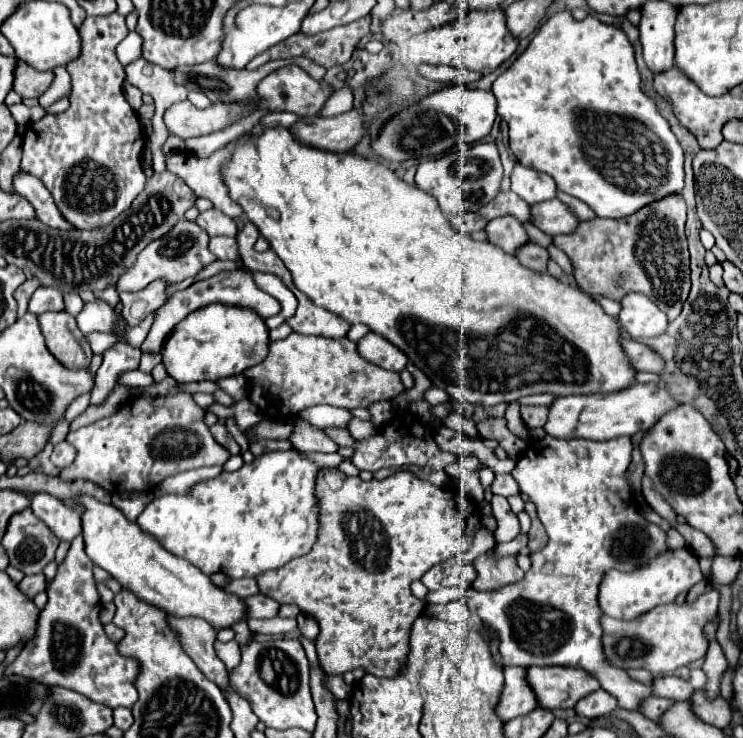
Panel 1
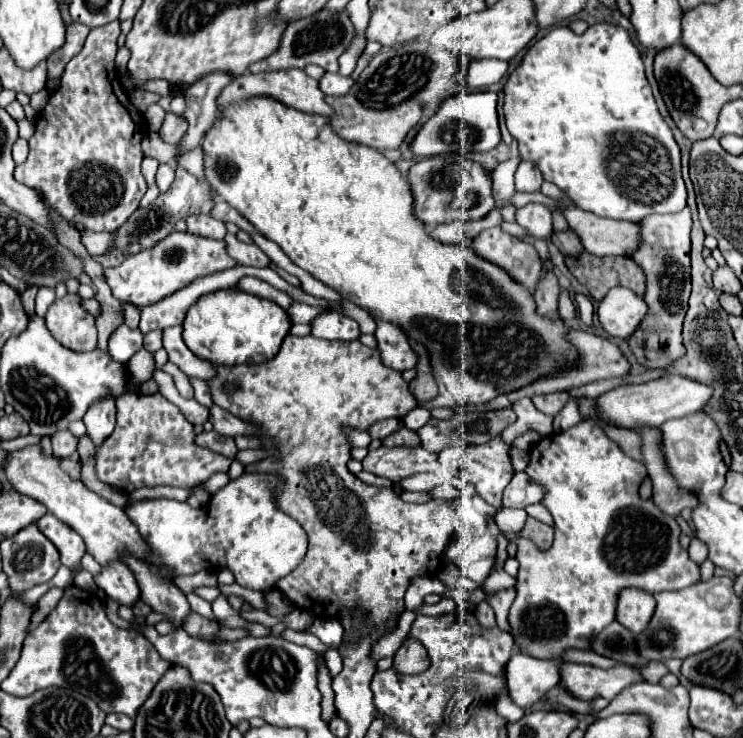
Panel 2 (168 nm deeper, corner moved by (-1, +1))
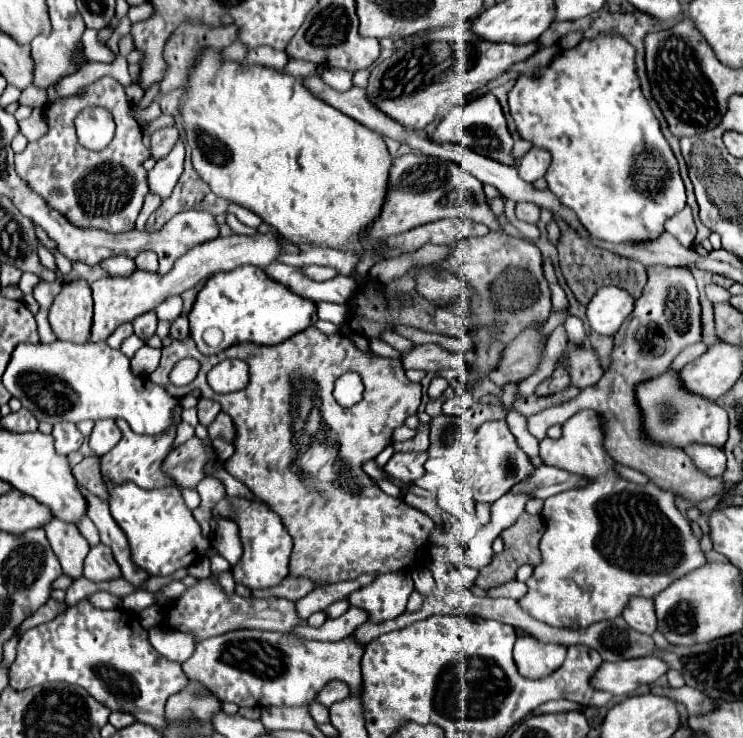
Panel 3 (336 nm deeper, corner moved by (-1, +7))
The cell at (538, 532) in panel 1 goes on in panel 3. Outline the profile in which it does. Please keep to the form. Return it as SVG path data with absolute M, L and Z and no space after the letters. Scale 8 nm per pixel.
M523 514L519 516L519 520L515 524L511 524L509 528L505 528L501 532L501 538L505 542L505 550L497 556L493 556L491 564L485 566L477 578L477 586L483 588L483 590L489 590L489 588L497 588L497 586L503 586L511 580L515 580L515 572L519 566L523 564L539 564L541 562L541 552L539 552L539 540L545 532L545 520L541 516L531 516L531 514Z

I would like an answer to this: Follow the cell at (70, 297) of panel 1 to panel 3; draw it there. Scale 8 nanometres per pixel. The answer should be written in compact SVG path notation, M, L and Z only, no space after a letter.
M41 243L38 246L37 253L41 263L45 265L45 267L52 271L57 270L53 254L49 250L47 250Z

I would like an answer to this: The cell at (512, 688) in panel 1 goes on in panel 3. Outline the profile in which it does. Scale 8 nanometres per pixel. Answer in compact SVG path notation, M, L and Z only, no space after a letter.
M521 636L515 642L515 664L523 676L541 678L557 670L567 654L567 646L541 642L533 636Z

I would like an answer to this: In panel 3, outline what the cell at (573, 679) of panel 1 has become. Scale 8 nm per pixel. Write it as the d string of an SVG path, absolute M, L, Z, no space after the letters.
M657 656L603 662L601 672L593 678L593 686L607 690L613 696L631 696L641 684L653 684L667 672L669 666Z

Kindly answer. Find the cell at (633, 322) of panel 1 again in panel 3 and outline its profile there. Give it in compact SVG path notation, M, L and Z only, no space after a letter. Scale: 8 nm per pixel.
M601 286L587 304L589 326L597 334L615 334L623 320L631 314L635 300L629 292L617 286Z

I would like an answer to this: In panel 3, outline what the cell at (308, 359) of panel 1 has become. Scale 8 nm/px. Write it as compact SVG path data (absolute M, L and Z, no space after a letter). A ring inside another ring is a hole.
M311 326L311 328L307 328L307 330L303 330L303 332L299 332L299 334L291 336L291 338L287 338L285 342L275 344L275 346L259 346L259 344L253 344L253 342L241 342L241 344L233 344L231 348L227 348L225 352L221 352L221 354L217 354L217 356L205 356L205 354L197 352L193 338L187 336L185 340L175 340L169 348L163 350L161 362L159 362L157 370L155 370L153 374L149 374L149 378L151 378L155 384L165 386L167 392L169 392L171 396L175 396L175 398L181 398L181 396L185 396L185 394L189 394L189 392L193 392L193 390L199 390L205 398L213 398L215 402L219 402L221 408L223 408L223 412L227 412L227 414L231 416L231 420L233 420L233 424L235 424L235 438L233 438L235 452L233 452L233 456L231 456L229 460L225 460L225 470L227 470L233 478L237 478L239 482L243 482L261 502L265 502L273 512L277 512L277 514L281 516L281 520L283 520L287 532L291 534L291 538L293 538L293 542L295 542L295 546L293 546L293 556L291 556L291 574L293 574L293 576L305 576L305 578L317 580L317 582L321 582L321 584L335 584L335 582L341 582L341 580L353 580L353 578L365 574L365 572L385 574L385 572L403 570L403 568L413 569L418 565L420 560L424 558L425 547L429 544L427 538L429 538L429 534L431 534L431 530L433 530L433 526L435 526L433 520L431 520L427 514L423 514L421 510L407 506L403 500L391 498L391 496L387 496L385 492L381 492L379 486L375 484L375 480L371 480L371 478L363 472L363 468L361 468L363 462L374 460L387 445L393 442L393 440L391 440L393 430L399 428L399 426L403 426L405 418L411 416L411 414L415 414L417 408L419 408L419 404L421 404L421 384L415 384L415 382L409 382L409 380L407 380L405 370L403 370L403 366L401 366L399 360L389 360L389 358L381 358L381 356L365 356L361 350L357 350L357 348L351 344L349 338L343 338L343 336L327 336L327 334L323 334L321 330L317 330L315 326ZM183 358L195 358L195 360L199 360L201 370L199 370L199 376L197 376L191 384L187 384L187 386L183 386L183 388L177 388L177 386L173 386L173 384L169 382L167 376L169 376L171 368L175 366L175 362L177 362L177 360L183 360ZM225 358L239 358L239 360L247 362L247 366L249 366L249 384L247 384L243 390L239 390L239 392L217 394L217 392L213 392L213 390L209 388L206 376L207 372L213 368L213 360L225 360ZM349 370L355 370L355 372L361 374L361 380L363 380L363 384L365 384L365 392L363 392L363 400L361 400L359 404L355 404L355 406L351 406L351 408L343 408L343 406L339 406L339 404L333 400L333 384L335 384L335 380L337 380L341 374L345 374L345 372L349 372Z

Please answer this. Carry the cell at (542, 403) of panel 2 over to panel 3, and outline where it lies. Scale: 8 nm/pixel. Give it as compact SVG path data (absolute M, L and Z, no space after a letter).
M557 366L555 372L551 374L551 378L543 380L543 382L537 386L535 394L537 394L537 396L549 396L549 394L555 394L555 392L565 390L567 386L569 386L569 372L567 372L565 366Z

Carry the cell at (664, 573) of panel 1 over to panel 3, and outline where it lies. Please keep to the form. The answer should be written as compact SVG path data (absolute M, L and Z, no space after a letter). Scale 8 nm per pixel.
M635 596L633 600L629 600L629 604L625 606L625 612L623 612L623 618L633 630L637 630L641 634L653 634L657 630L653 600L649 600L649 598Z

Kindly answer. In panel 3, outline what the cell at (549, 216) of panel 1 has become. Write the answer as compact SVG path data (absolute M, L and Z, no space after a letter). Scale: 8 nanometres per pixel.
M517 202L515 216L517 216L517 220L535 224L539 220L539 206L533 204L533 202Z

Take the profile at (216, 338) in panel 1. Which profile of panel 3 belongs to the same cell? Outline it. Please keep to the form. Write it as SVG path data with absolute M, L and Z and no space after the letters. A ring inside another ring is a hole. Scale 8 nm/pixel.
M239 266L231 272L219 272L217 276L211 276L199 292L197 302L187 318L197 350L205 356L219 354L227 350L231 344L249 340L255 344L273 346L313 326L319 320L317 306L313 300L307 300L291 292L287 286L277 284L265 274L265 270L257 266ZM207 328L219 328L223 332L223 340L219 346L209 346L203 340L203 332Z

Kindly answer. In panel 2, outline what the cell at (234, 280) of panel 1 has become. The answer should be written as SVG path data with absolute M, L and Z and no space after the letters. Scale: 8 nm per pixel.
M253 276L241 278L241 280L235 284L235 288L237 288L237 290L243 290L243 292L249 292L249 294L253 294L253 296L259 296L259 298L271 300L271 302L275 302L277 306L281 306L281 308L285 308L285 310L287 310L289 304L293 302L285 292L281 292L281 290L273 288L271 284L259 280L259 278L253 278Z

